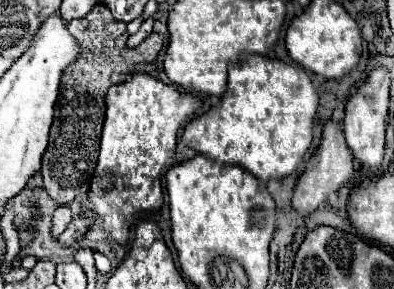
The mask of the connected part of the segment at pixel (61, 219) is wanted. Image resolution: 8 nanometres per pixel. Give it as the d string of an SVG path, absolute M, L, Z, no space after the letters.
M59 206L53 214L53 226L51 226L51 236L57 240L61 236L61 232L69 226L69 222L73 220L71 208L69 206Z

